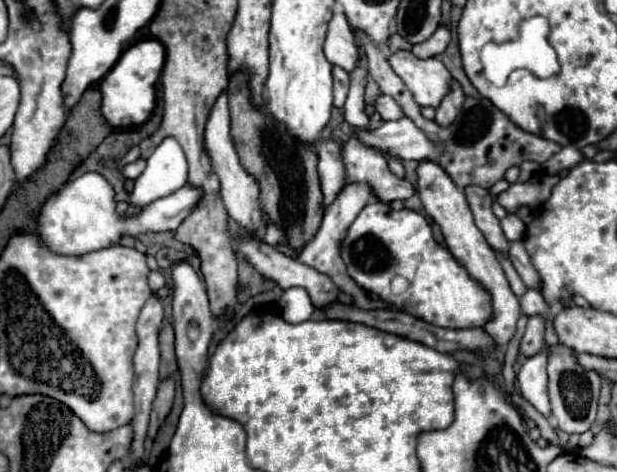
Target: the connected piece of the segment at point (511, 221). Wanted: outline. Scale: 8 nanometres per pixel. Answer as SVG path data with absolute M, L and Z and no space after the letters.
M506 214L502 220L502 230L504 230L504 236L512 242L512 240L522 240L524 236L524 230L526 230L526 224L516 216L516 214Z

